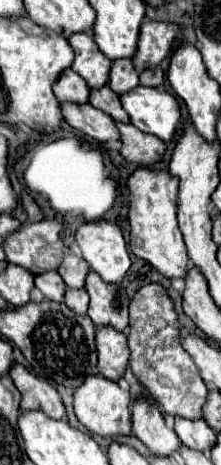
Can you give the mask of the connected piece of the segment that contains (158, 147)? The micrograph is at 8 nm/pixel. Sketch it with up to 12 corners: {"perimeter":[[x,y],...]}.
{"perimeter":[[119,123],[121,155],[137,167],[167,151],[159,137]]}

